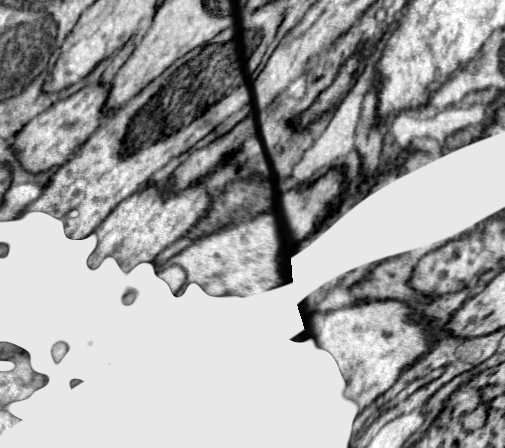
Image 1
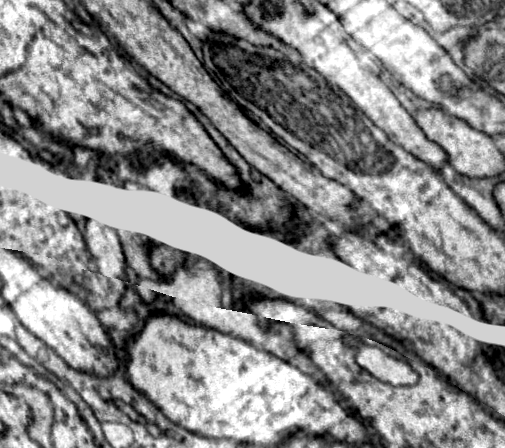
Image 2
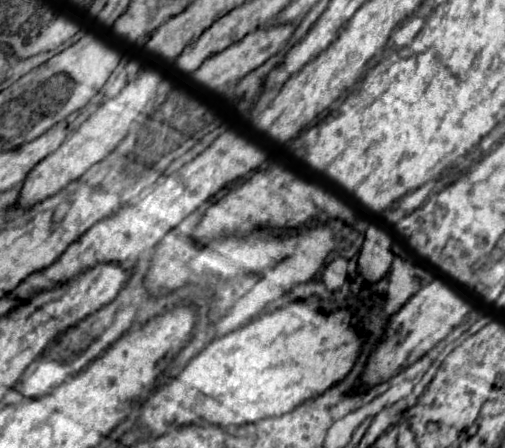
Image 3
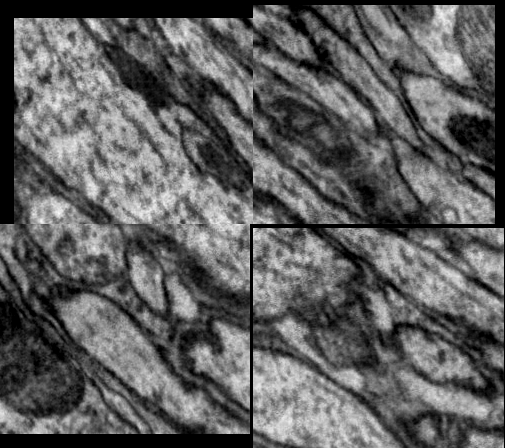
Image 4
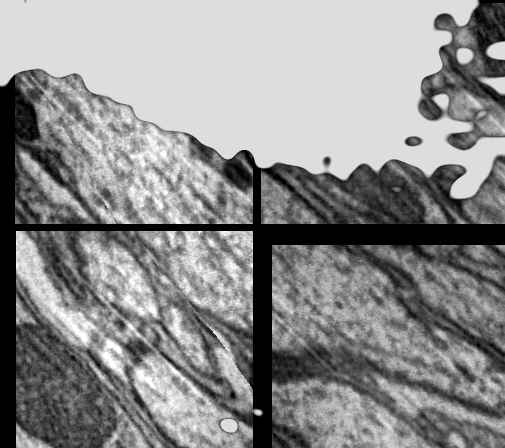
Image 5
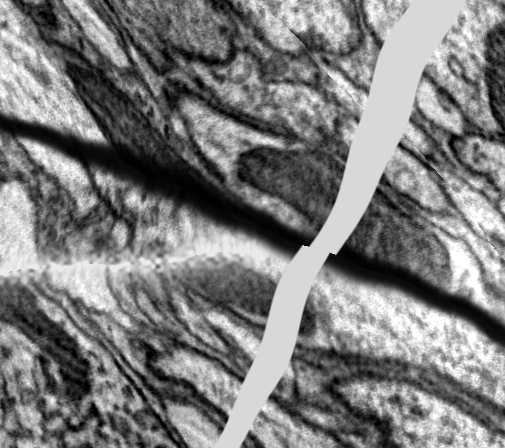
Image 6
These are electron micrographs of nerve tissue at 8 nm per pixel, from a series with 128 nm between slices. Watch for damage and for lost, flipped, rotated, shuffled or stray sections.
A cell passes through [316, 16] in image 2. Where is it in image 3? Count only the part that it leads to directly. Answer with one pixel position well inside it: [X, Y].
[104, 130]

